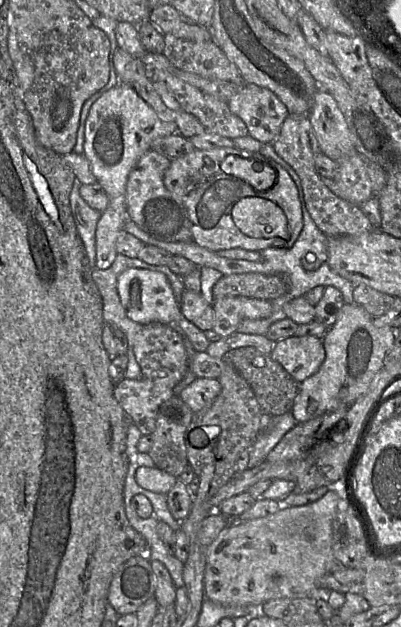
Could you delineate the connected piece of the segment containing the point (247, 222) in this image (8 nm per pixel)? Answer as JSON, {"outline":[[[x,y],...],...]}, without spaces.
{"outline":[[[260,197],[240,199],[231,210],[236,227],[251,238],[288,238],[287,220],[274,202]]]}

